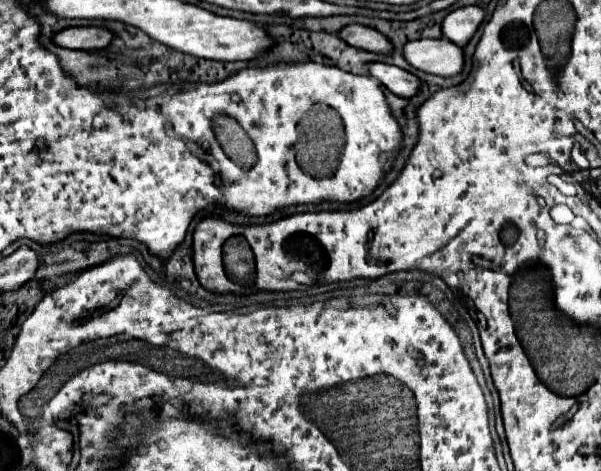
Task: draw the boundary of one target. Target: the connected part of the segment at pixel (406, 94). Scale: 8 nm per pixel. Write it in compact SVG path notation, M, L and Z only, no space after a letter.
M370 62L368 64L368 74L376 80L380 80L382 86L386 86L390 92L402 98L410 98L418 90L418 78L398 66L392 64L382 64L382 62Z

